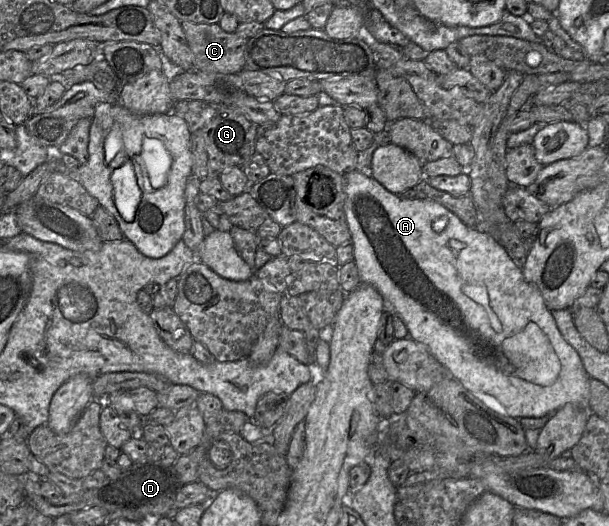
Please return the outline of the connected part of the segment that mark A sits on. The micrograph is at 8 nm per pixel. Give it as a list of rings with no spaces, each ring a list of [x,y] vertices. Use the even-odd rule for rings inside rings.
[[[351,171],[344,175],[344,212],[351,233],[354,248],[354,261],[357,265],[361,283],[373,286],[384,300],[391,304],[395,314],[406,324],[409,337],[424,344],[433,356],[458,380],[467,390],[495,412],[516,419],[524,417],[543,417],[557,412],[567,404],[590,409],[590,377],[587,374],[576,350],[562,337],[551,311],[545,304],[540,291],[527,282],[521,269],[513,262],[504,248],[491,236],[466,226],[455,214],[444,206],[431,200],[404,199],[389,192],[373,177]],[[457,240],[463,244],[461,250],[449,246],[450,241]]]

